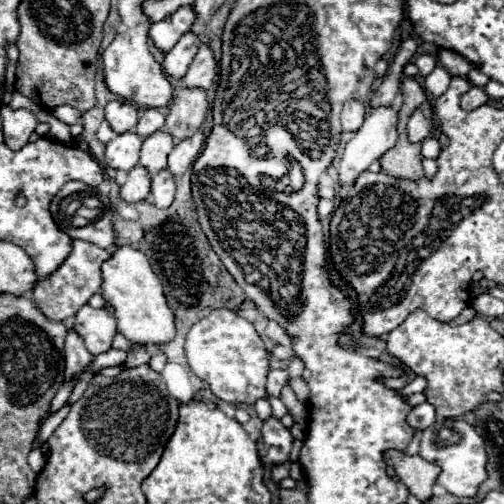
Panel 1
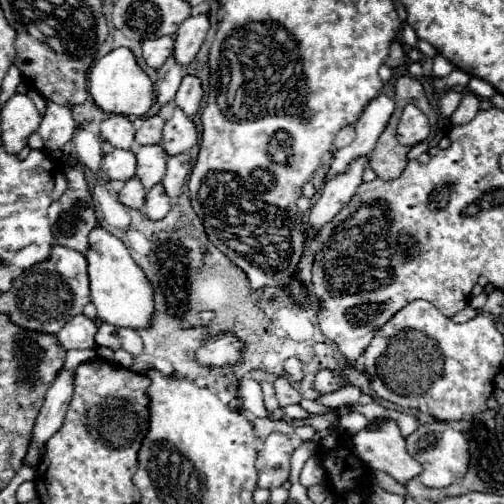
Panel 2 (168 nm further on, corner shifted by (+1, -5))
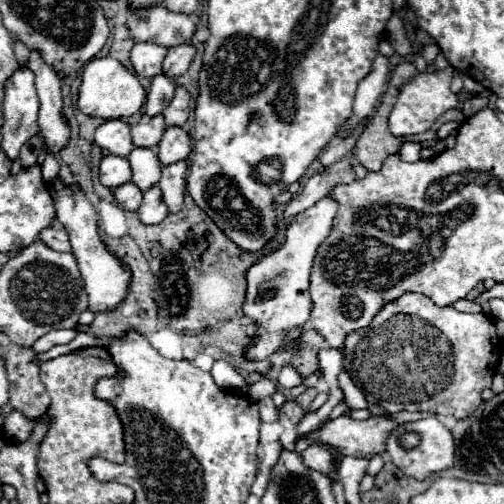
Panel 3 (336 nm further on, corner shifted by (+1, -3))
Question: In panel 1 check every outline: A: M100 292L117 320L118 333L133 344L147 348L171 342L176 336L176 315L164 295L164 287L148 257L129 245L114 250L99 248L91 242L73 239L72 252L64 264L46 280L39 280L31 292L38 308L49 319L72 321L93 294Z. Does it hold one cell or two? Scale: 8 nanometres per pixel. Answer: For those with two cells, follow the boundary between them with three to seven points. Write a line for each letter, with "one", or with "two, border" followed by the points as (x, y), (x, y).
A: two, border (112, 250), (101, 266), (102, 280), (99, 291)

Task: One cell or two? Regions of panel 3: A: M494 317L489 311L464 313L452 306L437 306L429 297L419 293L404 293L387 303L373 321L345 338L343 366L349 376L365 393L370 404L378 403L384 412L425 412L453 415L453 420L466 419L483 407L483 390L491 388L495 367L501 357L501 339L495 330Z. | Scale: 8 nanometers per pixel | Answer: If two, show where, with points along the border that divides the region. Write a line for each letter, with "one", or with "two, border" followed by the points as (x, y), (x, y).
A: one

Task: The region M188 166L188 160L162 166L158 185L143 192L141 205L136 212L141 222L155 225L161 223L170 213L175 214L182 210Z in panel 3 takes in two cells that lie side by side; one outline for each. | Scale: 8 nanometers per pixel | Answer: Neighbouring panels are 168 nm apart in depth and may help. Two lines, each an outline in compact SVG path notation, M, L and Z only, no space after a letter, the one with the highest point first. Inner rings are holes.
M188 160L176 161L172 165L162 166L158 186L171 214L179 213L182 210L183 199L186 195L188 166Z
M158 185L143 192L142 202L136 213L139 214L139 220L147 225L161 223L170 214Z

